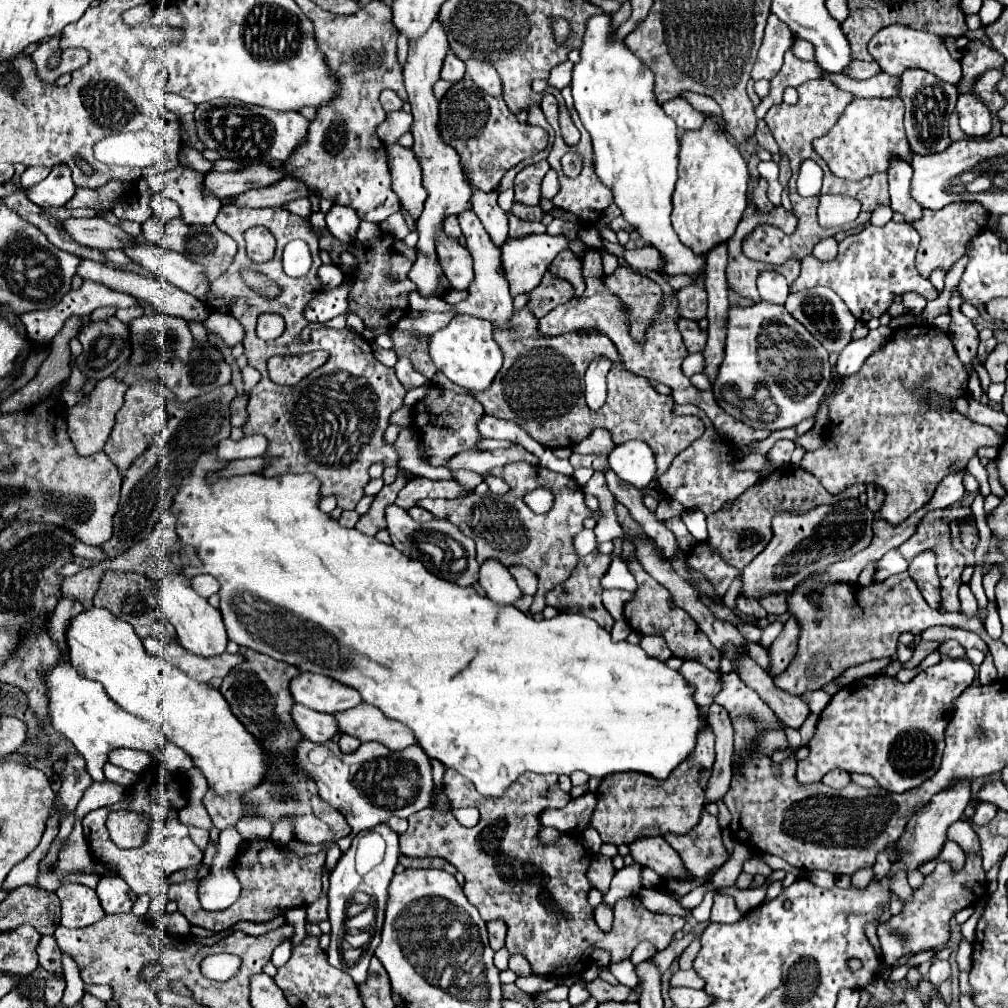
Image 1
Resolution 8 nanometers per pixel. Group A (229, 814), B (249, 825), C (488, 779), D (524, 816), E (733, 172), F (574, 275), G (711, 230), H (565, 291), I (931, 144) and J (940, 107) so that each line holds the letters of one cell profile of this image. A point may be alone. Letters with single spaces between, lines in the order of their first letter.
A
B
C
D
E G
F
H
I J

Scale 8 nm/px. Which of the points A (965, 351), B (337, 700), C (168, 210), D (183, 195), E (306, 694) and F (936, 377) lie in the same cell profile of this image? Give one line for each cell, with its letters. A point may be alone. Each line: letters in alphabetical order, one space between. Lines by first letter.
A
B E
C
D
F

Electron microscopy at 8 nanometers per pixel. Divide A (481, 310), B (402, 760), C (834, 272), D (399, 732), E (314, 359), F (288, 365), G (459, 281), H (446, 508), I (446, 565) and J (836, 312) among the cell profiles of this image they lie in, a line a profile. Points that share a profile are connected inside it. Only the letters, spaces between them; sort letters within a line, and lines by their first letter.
A
B
C
D
E F
G
H
I
J

